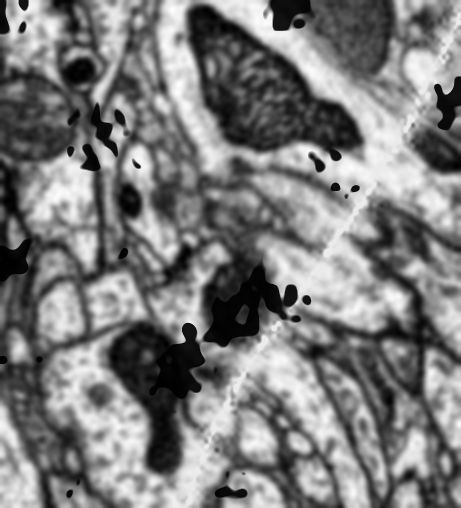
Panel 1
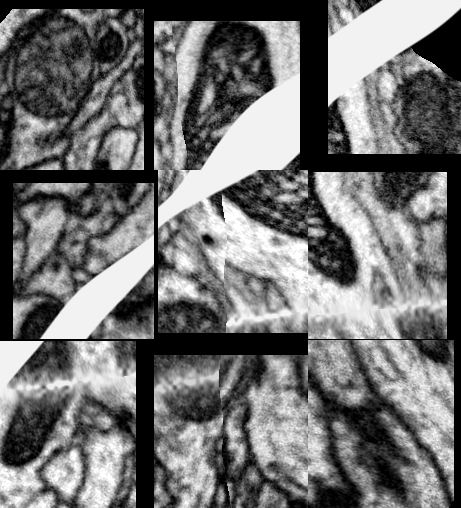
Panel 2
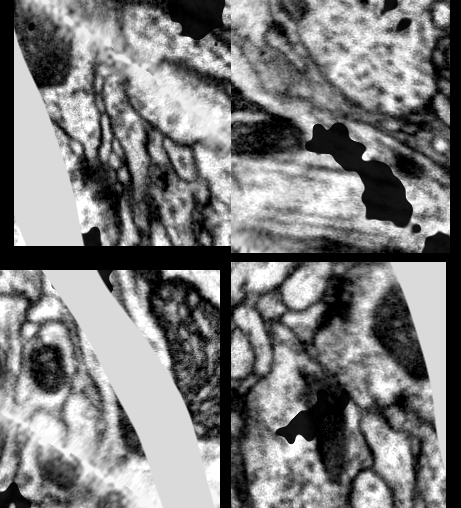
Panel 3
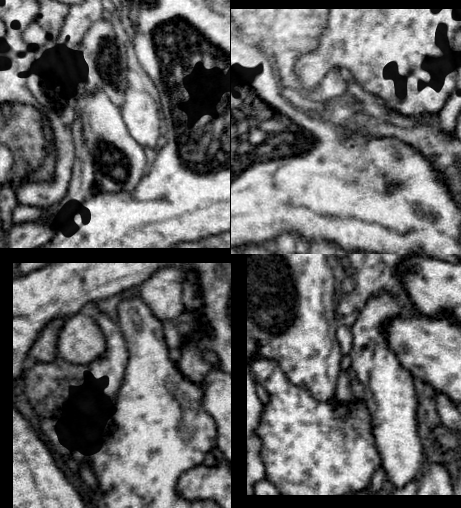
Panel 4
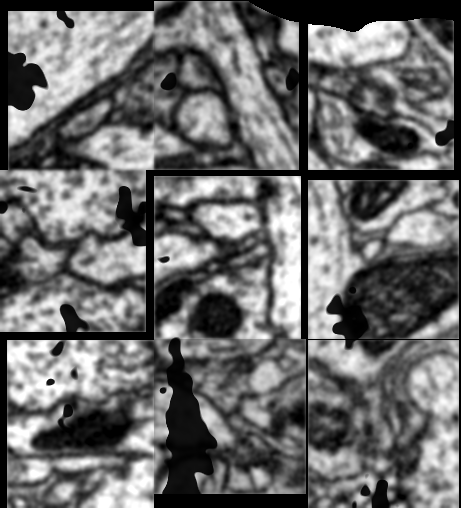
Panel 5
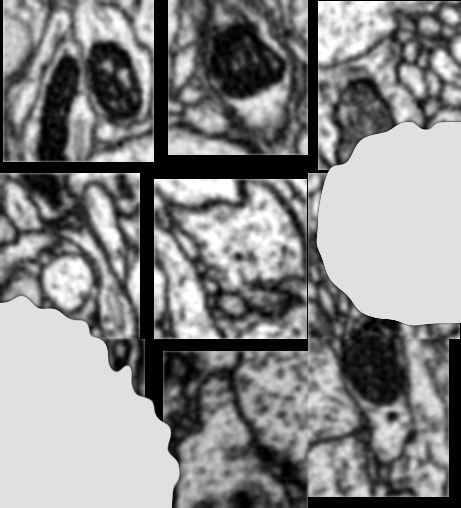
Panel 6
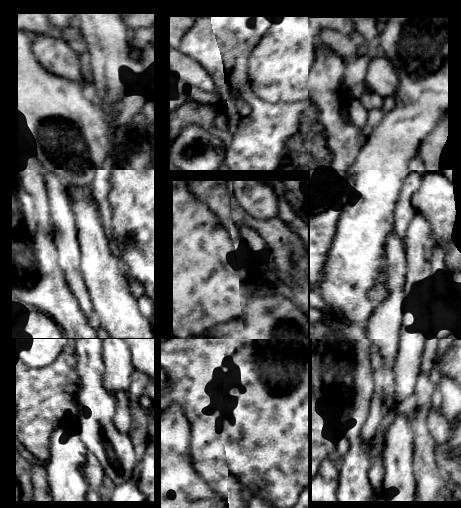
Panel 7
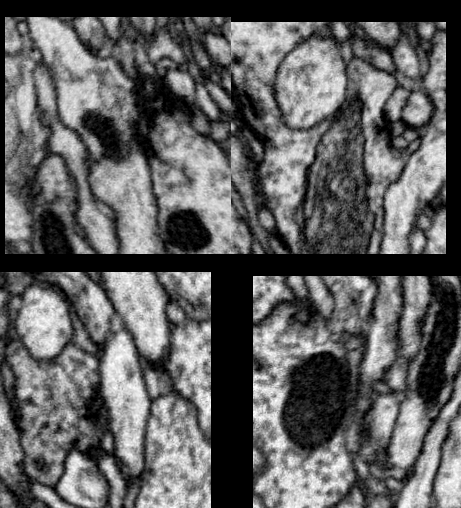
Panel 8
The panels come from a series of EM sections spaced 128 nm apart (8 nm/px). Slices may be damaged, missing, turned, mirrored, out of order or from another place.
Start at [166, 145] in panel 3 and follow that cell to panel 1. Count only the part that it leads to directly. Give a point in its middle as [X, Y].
[402, 351]

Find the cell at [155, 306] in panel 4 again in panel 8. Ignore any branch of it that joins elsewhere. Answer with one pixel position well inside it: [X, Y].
[122, 385]

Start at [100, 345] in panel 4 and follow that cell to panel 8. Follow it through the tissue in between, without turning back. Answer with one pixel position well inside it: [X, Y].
[44, 326]

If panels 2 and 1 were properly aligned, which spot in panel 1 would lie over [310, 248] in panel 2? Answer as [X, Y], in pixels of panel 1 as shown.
[316, 132]

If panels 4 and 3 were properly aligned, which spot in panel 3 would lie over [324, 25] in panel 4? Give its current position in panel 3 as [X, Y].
[292, 20]

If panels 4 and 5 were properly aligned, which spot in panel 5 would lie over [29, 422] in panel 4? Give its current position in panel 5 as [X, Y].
[129, 73]

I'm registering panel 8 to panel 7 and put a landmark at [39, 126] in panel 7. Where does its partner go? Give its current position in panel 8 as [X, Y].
[79, 115]

